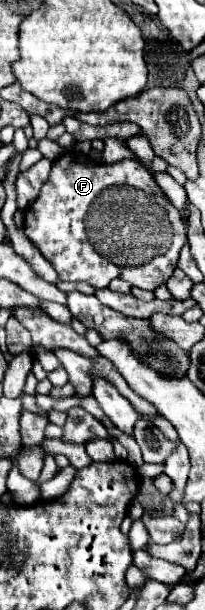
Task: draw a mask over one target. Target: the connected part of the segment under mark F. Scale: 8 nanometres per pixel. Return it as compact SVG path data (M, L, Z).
M80 150L64 152L52 166L40 196L24 210L24 234L52 262L60 280L84 280L94 288L108 288L114 278L126 280L142 290L156 290L172 276L180 248L186 244L186 224L154 176L138 160L102 164Z

